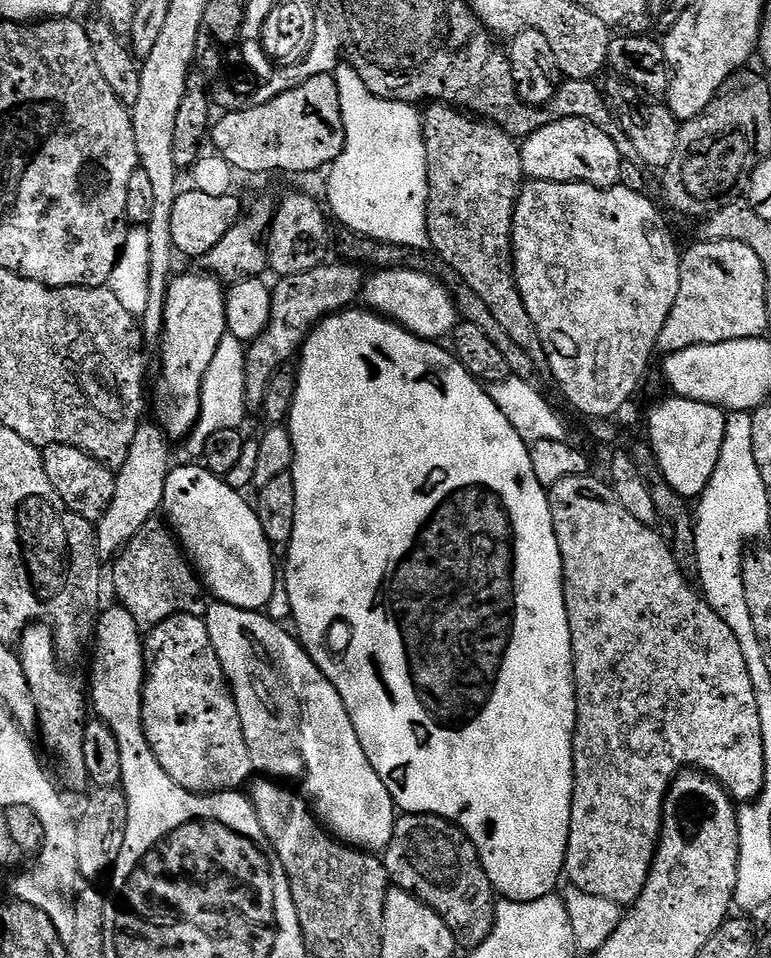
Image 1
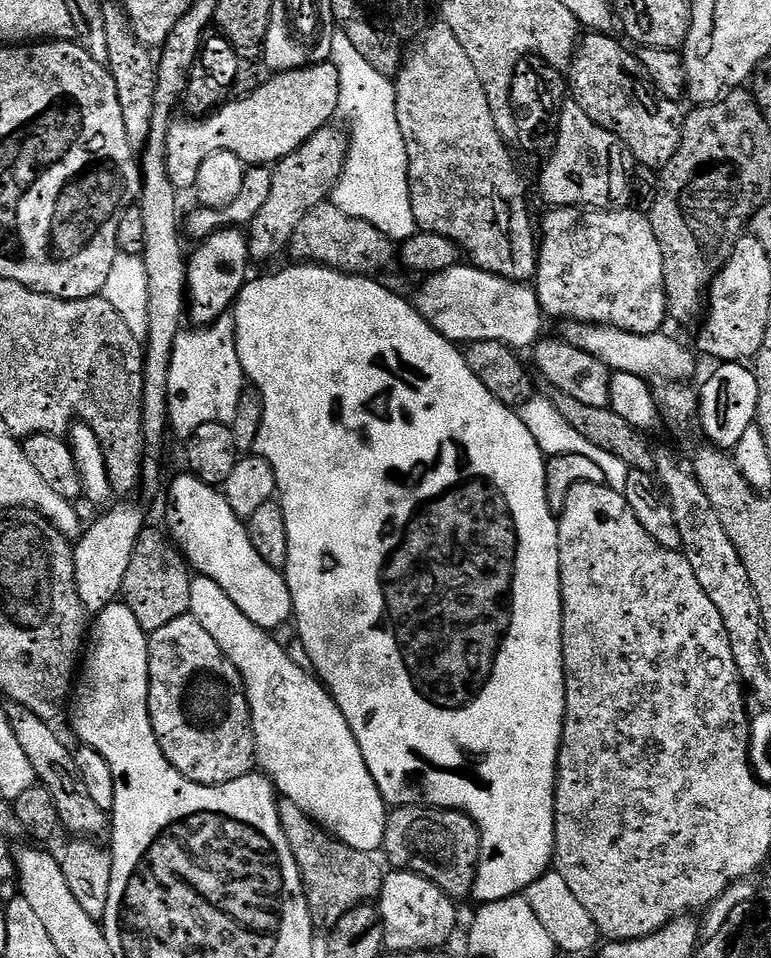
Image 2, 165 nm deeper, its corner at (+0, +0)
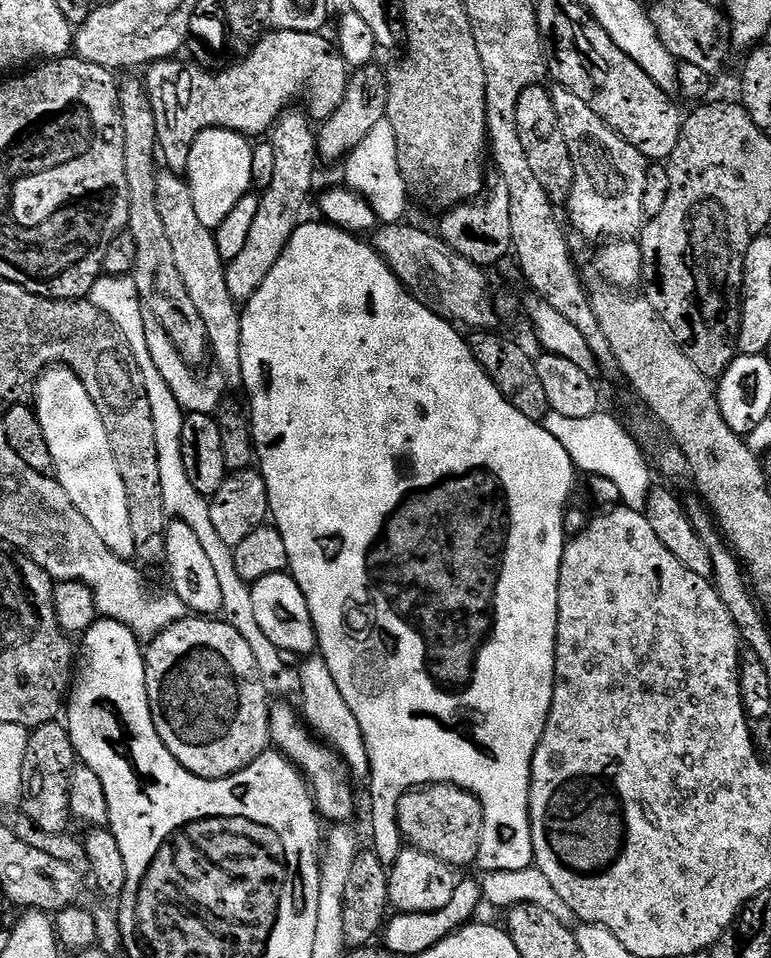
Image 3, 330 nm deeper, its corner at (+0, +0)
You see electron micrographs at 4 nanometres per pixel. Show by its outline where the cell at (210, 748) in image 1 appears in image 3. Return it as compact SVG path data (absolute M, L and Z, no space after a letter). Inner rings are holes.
M185 618L151 637L144 654L148 701L158 738L183 768L203 780L221 780L248 768L270 748L270 693L246 638L220 618Z

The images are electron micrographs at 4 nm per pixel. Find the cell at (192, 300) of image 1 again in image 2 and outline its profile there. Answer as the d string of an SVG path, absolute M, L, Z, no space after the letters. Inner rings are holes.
M239 227L223 228L199 245L187 261L188 291L186 312L196 326L212 324L218 318L229 315L240 291L250 279L248 264L248 237Z

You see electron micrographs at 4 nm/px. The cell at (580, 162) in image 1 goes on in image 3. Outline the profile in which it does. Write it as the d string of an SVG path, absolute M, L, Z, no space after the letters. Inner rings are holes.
M556 86L551 89L554 111L558 114L558 126L562 126L562 138L570 146L570 158L574 162L574 186L566 201L567 223L588 240L611 242L639 237L646 223L642 210L642 193L650 175L649 161L630 142L626 142L578 94Z

